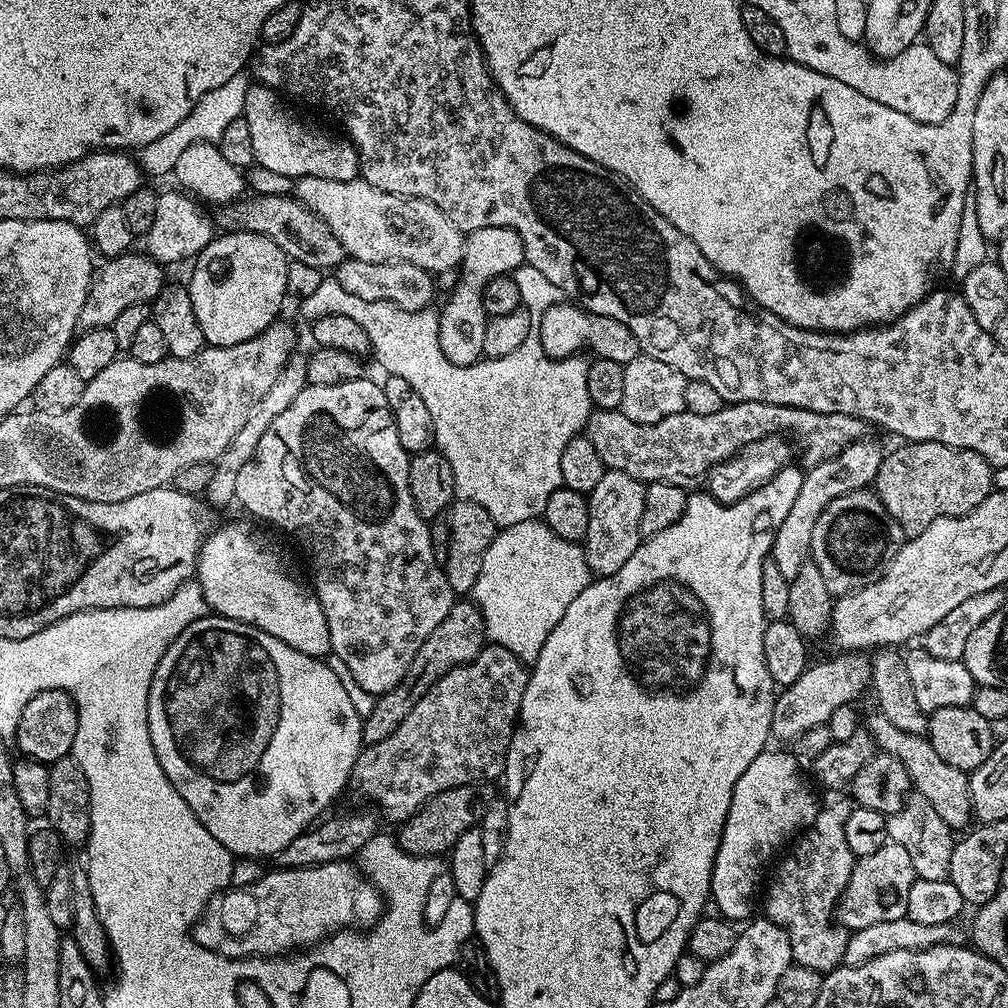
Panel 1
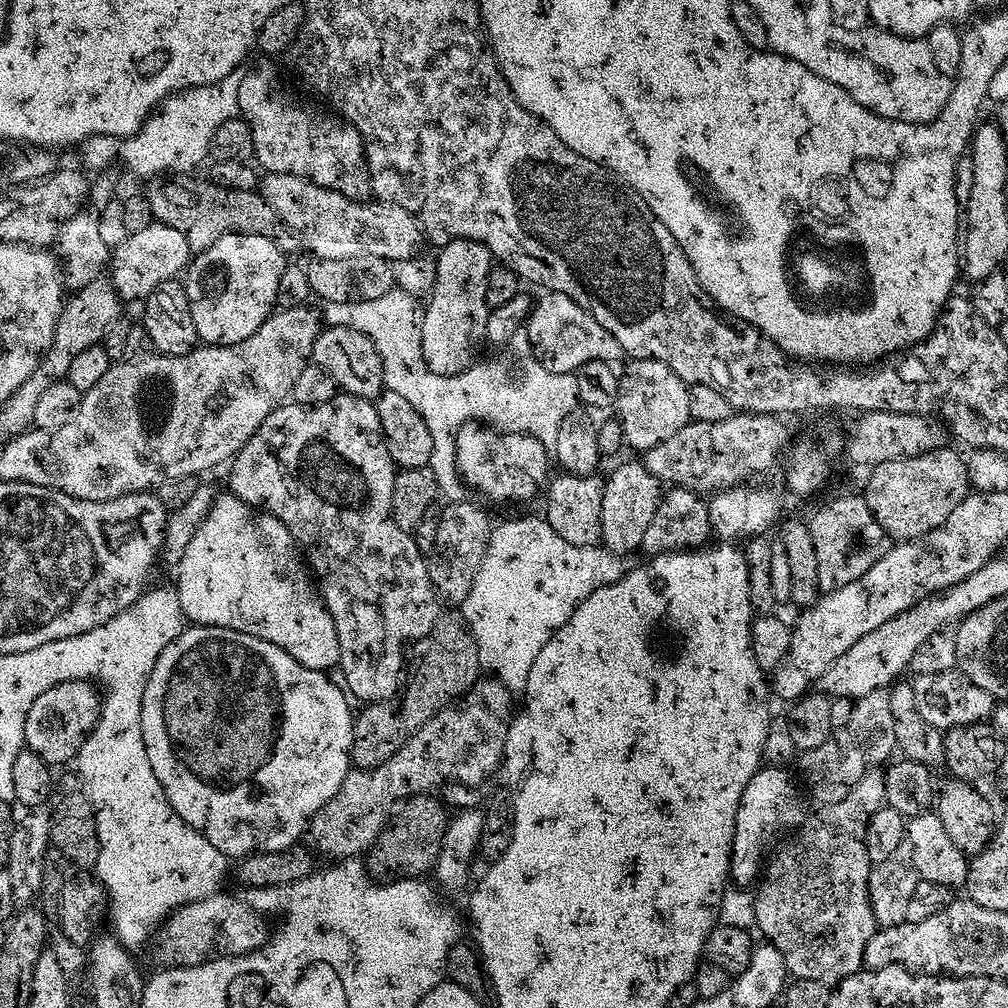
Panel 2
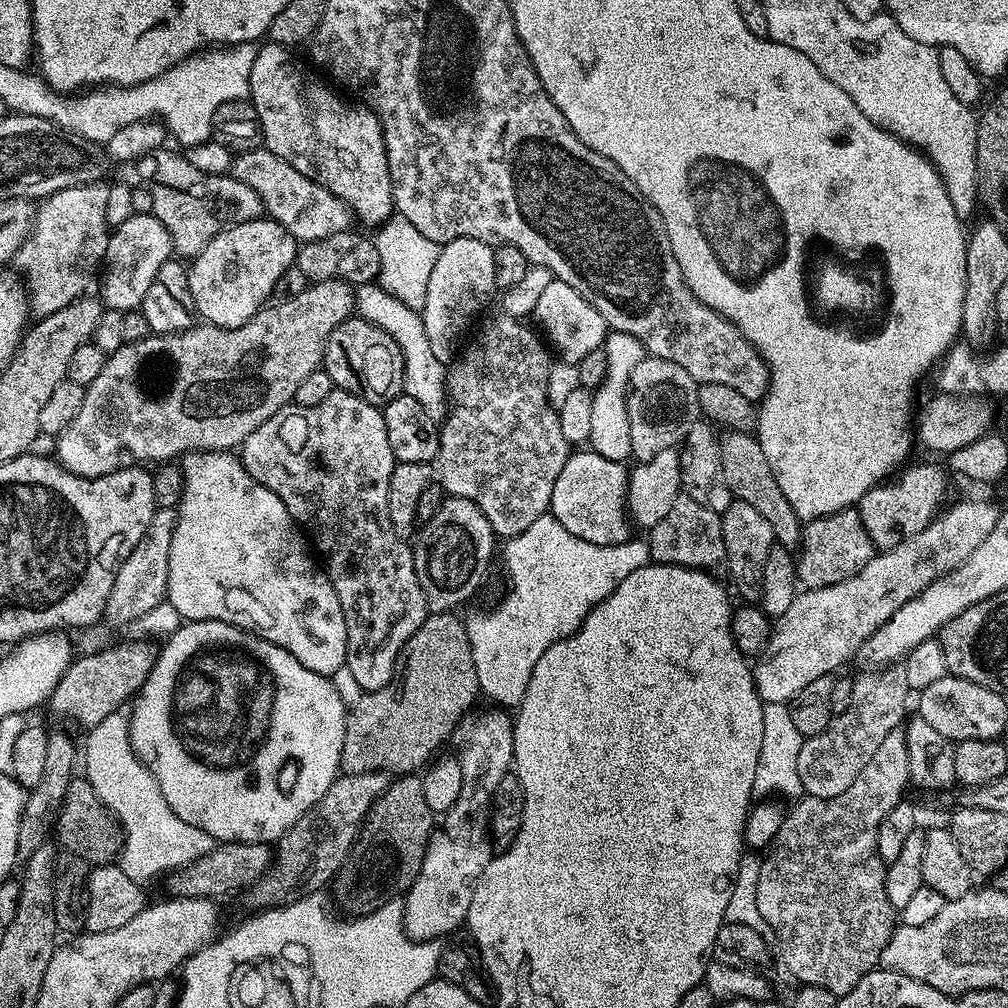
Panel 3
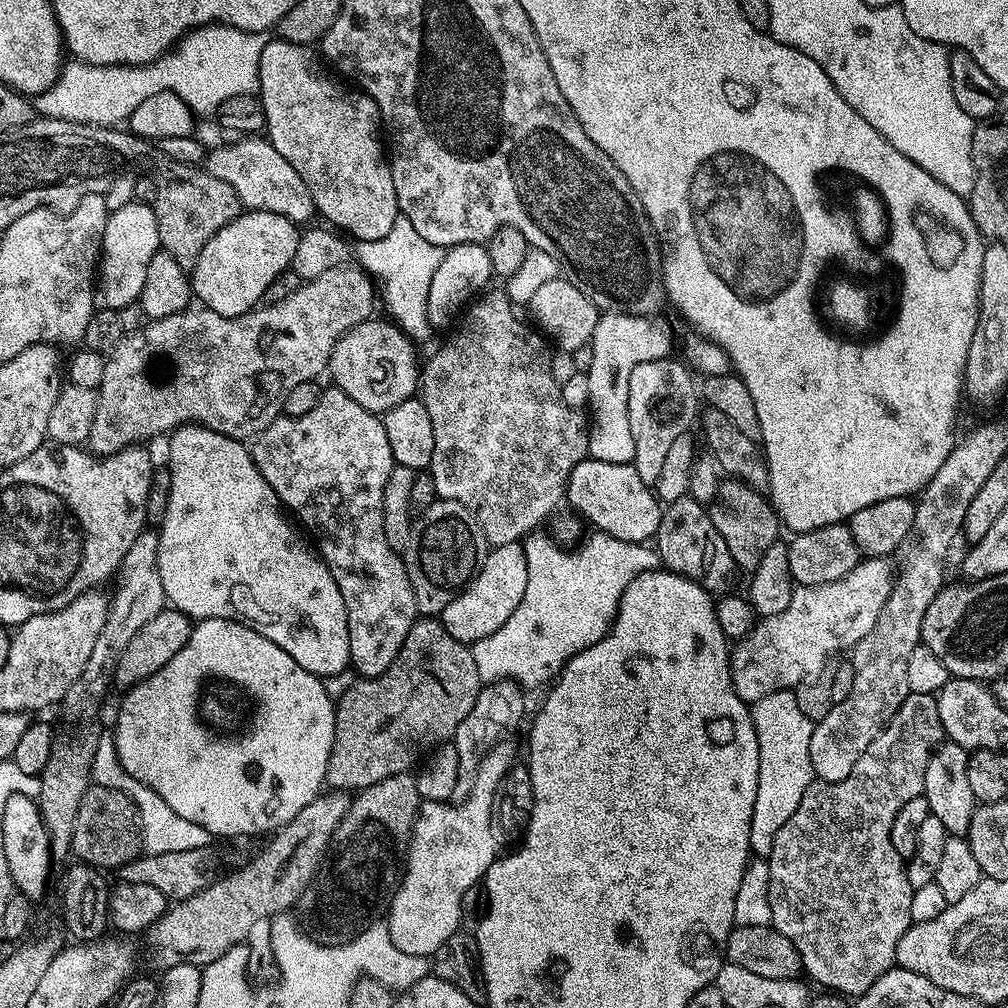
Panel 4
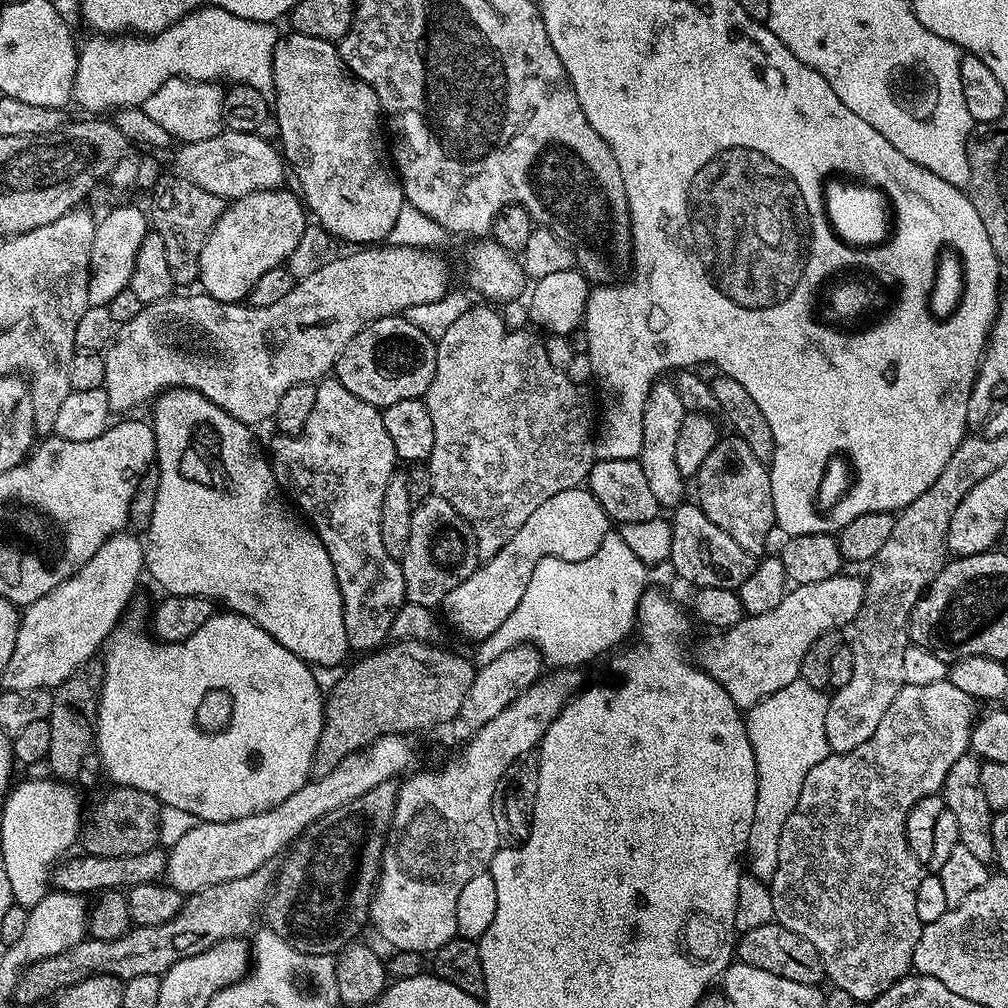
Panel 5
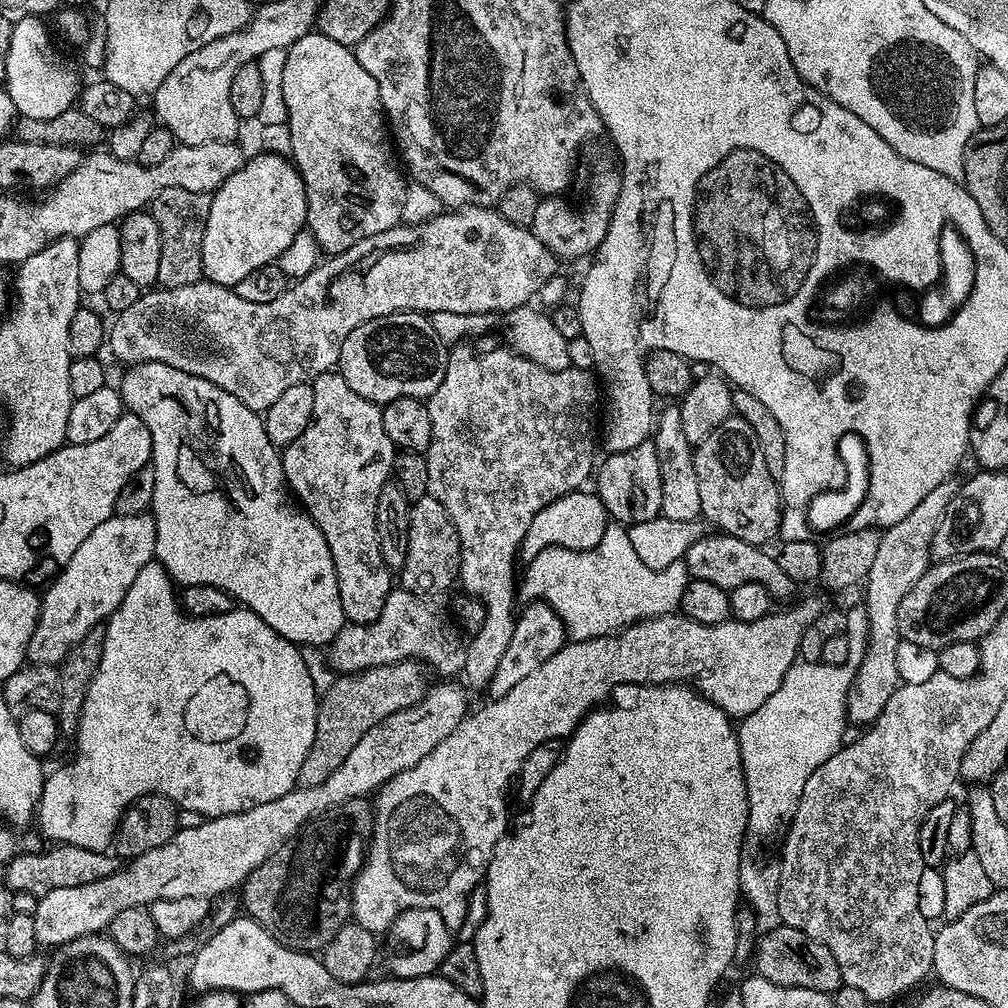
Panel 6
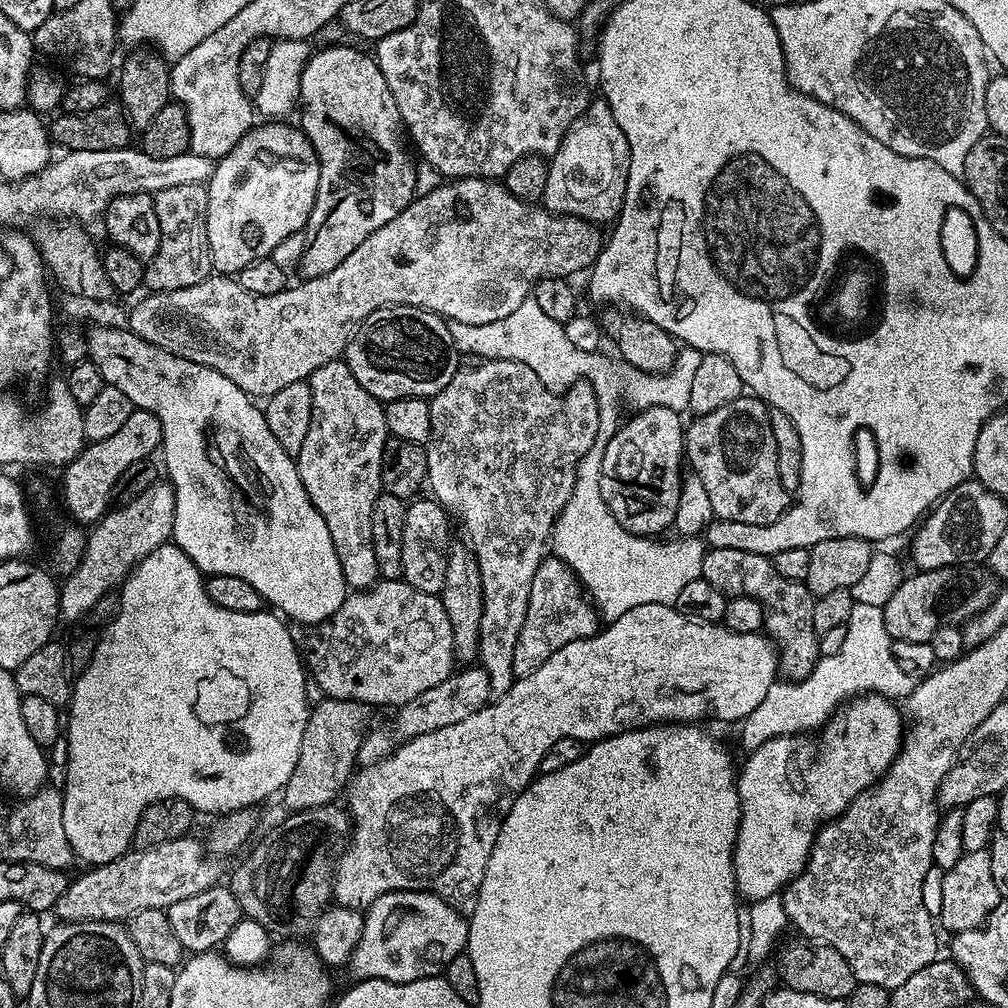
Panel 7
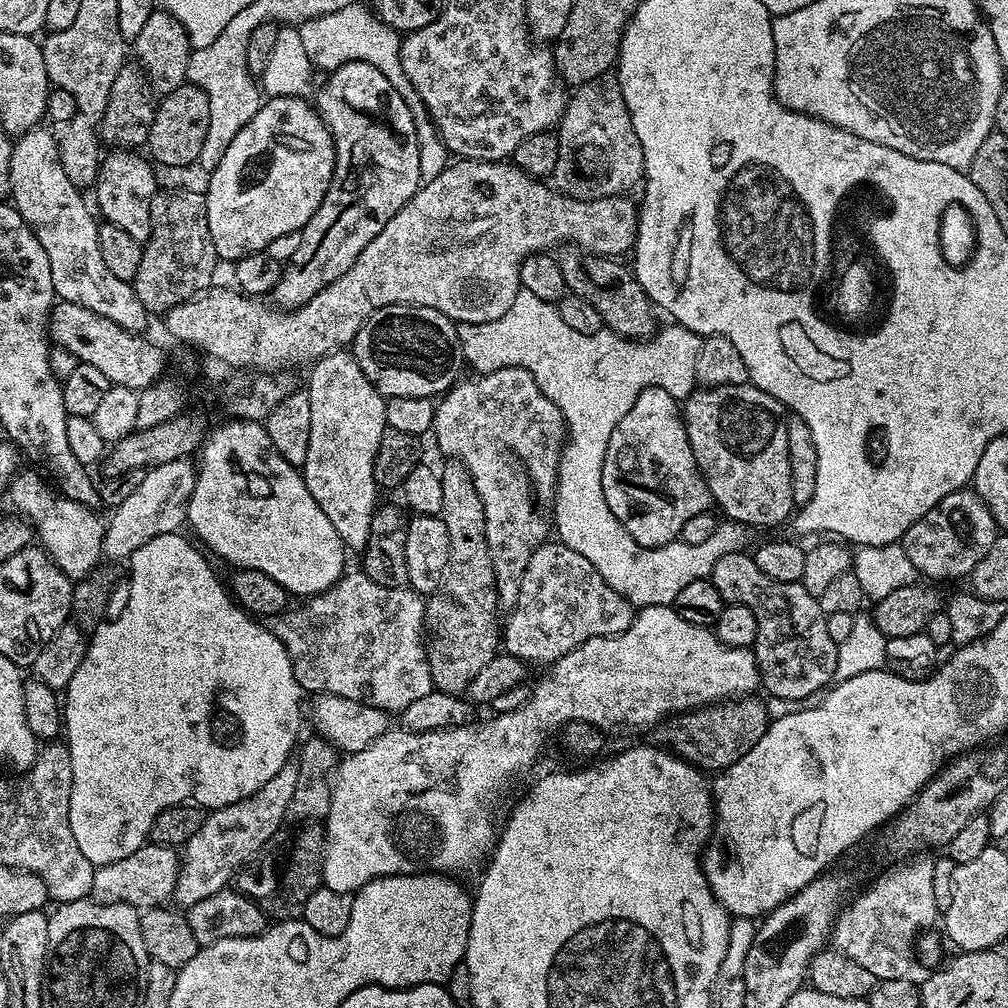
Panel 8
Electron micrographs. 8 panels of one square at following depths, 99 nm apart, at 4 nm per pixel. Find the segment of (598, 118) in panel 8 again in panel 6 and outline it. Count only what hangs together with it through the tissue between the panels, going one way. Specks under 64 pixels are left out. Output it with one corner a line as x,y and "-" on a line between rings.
616,166
593,170
588,180
588,205
584,212
568,212
564,198
542,198
531,226
538,242
542,242
542,246
549,248
561,261
576,260
579,256
591,257
606,238
606,230
612,221
612,211
620,193
620,173

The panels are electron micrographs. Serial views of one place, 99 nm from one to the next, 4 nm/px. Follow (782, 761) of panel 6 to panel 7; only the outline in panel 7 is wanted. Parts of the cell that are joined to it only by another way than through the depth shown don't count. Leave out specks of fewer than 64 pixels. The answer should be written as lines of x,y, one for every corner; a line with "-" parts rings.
853,614
844,625
846,639
838,654
821,656
805,680
777,678
770,690
766,690
766,698
762,698
760,705
750,710
748,717
739,725
740,740
745,749
757,748
779,736
815,733
828,723
841,704
861,693
903,698
911,694
908,688
916,689
912,684
914,680
908,680
910,674
894,662
893,639
886,630
886,618
882,614
869,615
872,616
869,620
859,616

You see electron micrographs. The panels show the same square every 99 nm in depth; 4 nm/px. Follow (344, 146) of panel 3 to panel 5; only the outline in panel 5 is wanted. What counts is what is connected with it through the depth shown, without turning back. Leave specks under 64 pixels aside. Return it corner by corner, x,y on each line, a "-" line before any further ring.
295,31
289,35
281,35
277,39
272,55
276,91
274,124
276,120
283,159
290,165
291,175
293,172
300,183
299,195
307,211
316,215
313,216
315,223
335,236
337,241
349,240
352,246
372,246
387,241
394,230
394,222
398,222
398,210
402,210
406,201
395,171
384,165
389,163
390,156
386,151
386,132
382,127
378,94
374,94
365,80
352,75
333,41

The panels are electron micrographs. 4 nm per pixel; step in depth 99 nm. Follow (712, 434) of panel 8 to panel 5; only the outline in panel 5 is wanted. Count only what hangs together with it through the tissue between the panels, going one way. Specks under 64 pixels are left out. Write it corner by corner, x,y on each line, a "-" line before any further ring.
728,434
725,440
724,437
717,439
714,450
706,454
706,462
702,462
696,472
694,483
695,503
700,505
706,518
710,518
718,530
726,530
742,550
759,557
768,544
768,535
776,528
776,515
768,468
754,455
754,450
735,434

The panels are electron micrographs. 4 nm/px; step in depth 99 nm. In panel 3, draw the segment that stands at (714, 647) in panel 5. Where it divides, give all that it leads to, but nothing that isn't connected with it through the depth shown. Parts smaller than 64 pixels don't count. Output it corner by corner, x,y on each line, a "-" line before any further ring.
964,500
961,504
954,505
949,512
946,510
937,515
936,519
926,526
926,530
914,534
914,538
906,538
898,546
885,548
879,554
873,555
872,560
866,562
866,566
862,566
862,570
858,570
858,574
854,574
842,582
834,582
834,586
804,588
797,591
794,602
790,602
790,610
786,610
786,614
775,617
772,636
766,642
763,652
754,660
754,690
760,695
761,701
764,704
788,704
804,687
810,686
810,682
814,682
814,678
833,675
837,671
835,668
842,667
847,660
851,661
855,657
856,652
862,646
862,642
866,642
866,638
870,638
870,634
874,634
874,630
878,630
878,626
885,624
894,614
894,610
898,610
898,606
910,602
910,598
914,598
919,592
926,590
926,586
930,586
930,582
942,578
950,570
954,570
962,562
966,562
966,558
970,558
970,554
974,554
975,548
985,540
986,534
990,534
990,530
994,530
994,522
998,522
999,517
1000,508
997,505
992,505
988,500

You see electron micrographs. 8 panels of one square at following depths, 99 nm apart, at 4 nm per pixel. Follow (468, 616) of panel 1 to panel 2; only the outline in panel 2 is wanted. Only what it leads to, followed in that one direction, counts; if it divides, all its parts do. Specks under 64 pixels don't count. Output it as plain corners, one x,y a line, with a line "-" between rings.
448,610
421,640
411,641
406,652
402,687
389,700
380,700
355,713
352,726
352,764
373,768
400,749
435,712
469,692
481,679
476,639
464,620
463,611

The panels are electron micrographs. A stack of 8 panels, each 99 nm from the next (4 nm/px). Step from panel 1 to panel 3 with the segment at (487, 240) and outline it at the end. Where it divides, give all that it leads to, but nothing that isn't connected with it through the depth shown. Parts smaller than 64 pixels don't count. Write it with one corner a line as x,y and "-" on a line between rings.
458,238
441,247
438,262
434,262
434,271
430,273
430,283
426,286
426,302
422,309
426,342
430,342
434,358
442,362
453,359
460,335
496,291
493,245
474,238

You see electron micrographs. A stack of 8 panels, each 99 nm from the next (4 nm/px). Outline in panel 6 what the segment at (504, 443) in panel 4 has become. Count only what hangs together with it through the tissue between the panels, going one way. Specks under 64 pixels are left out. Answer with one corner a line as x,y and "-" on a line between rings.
460,342
455,345
457,348
453,347
448,354
448,361
446,362
446,374
442,378
442,386
438,386
438,390
434,390
434,394
432,396
427,397
426,403
428,409
430,410
430,422
432,423
432,441
430,442
430,446
428,447
428,451
426,453
426,459
428,461
428,469
430,470
430,482
428,483
428,495
434,497
438,502
442,502
442,506
446,510
446,514
450,514
450,522
454,522
454,530
458,530
458,538
460,539
460,574
458,577
459,583
462,585
464,583
463,591
467,593
469,597
473,600
480,601
481,604
484,605
484,621
482,622
482,626
480,629
474,633
474,635
467,641
468,653
466,654
466,666
463,670
463,675
465,677
468,676
467,683
474,687
480,688
480,690
487,689
488,683
490,682
490,678
494,674
494,670
498,668
498,662
502,660
502,654
506,654
506,646
510,646
510,638
514,638
514,626
516,625
516,617
518,615
518,607
516,608
516,600
518,601
518,568
516,572
516,564
518,565
518,557
520,554
520,543
522,542
522,538
526,538
526,530
530,530
530,522
534,522
534,514
538,514
538,510
542,510
546,506
550,506
550,502
554,502
558,498
562,498
566,494
570,494
571,492
575,492
577,490
583,489
585,487
584,484
589,483
590,477
594,472
594,464
592,468
592,459
596,456
596,448
598,452
598,408
596,412
596,403
601,403
602,396
598,391
598,380
595,375
591,371
582,369
582,368
573,368
571,366
562,369
560,372
551,372
550,370
546,370
542,366
538,366
534,363
533,360
527,360
525,356
520,356
517,352
509,350
507,347
501,346
501,348
496,348
493,352
484,352
479,356
478,353
475,352
474,349
471,348
471,343
468,342

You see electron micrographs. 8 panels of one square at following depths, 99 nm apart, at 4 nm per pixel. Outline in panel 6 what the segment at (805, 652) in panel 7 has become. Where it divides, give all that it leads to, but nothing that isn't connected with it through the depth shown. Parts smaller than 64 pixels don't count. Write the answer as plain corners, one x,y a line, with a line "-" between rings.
709,534
694,546
688,548
684,556
684,564
688,567
691,579
711,582
713,586
722,586
731,589
734,586
742,586
745,582
758,582
766,586
766,590
777,601
784,600
794,591
794,585
786,574
782,574
782,566
778,566
775,555
765,550
761,545
742,542
742,538
734,538
723,534

